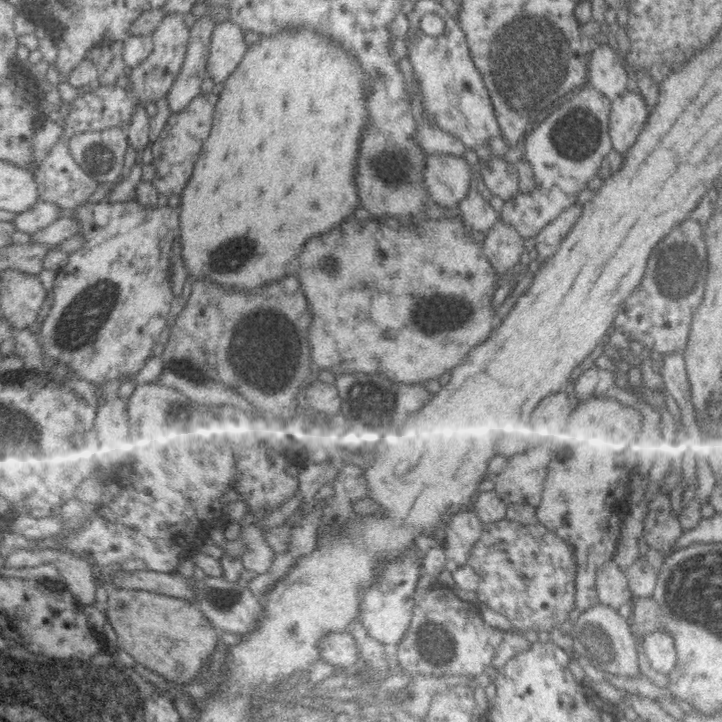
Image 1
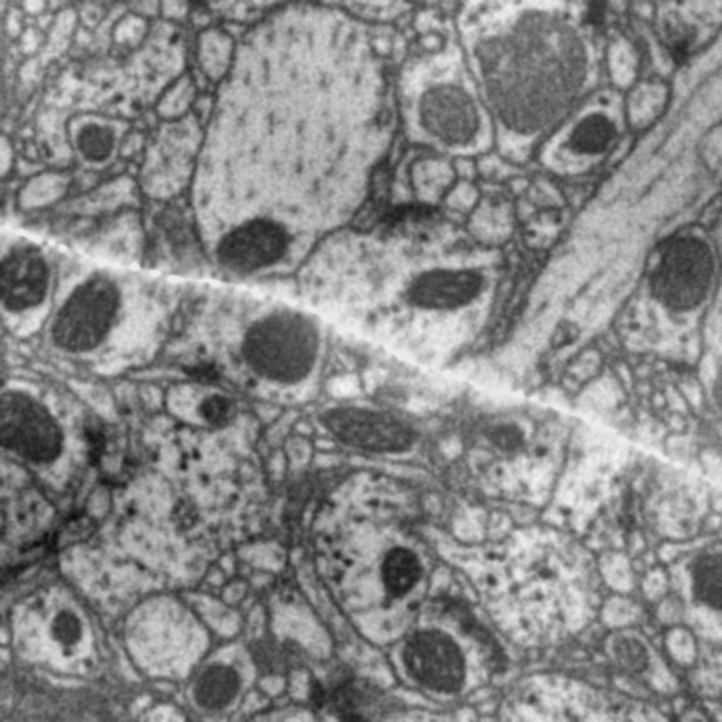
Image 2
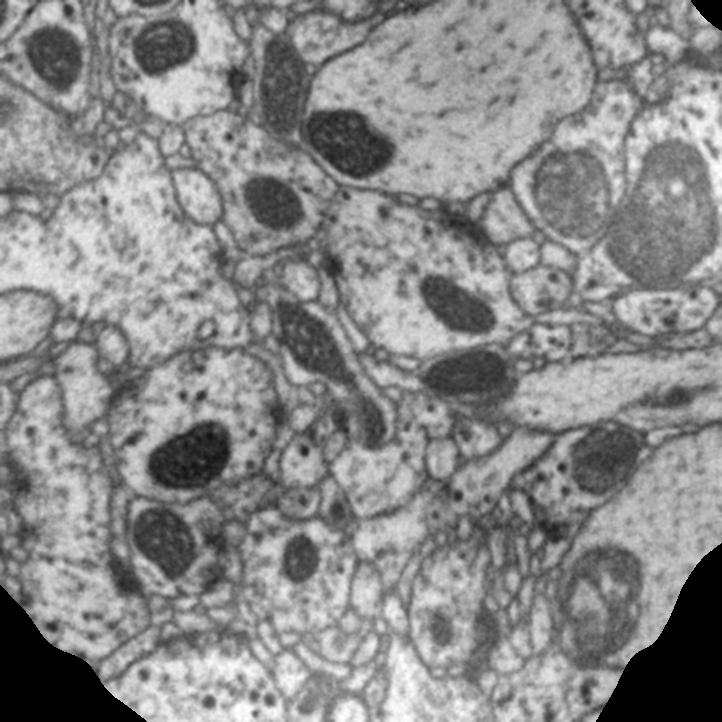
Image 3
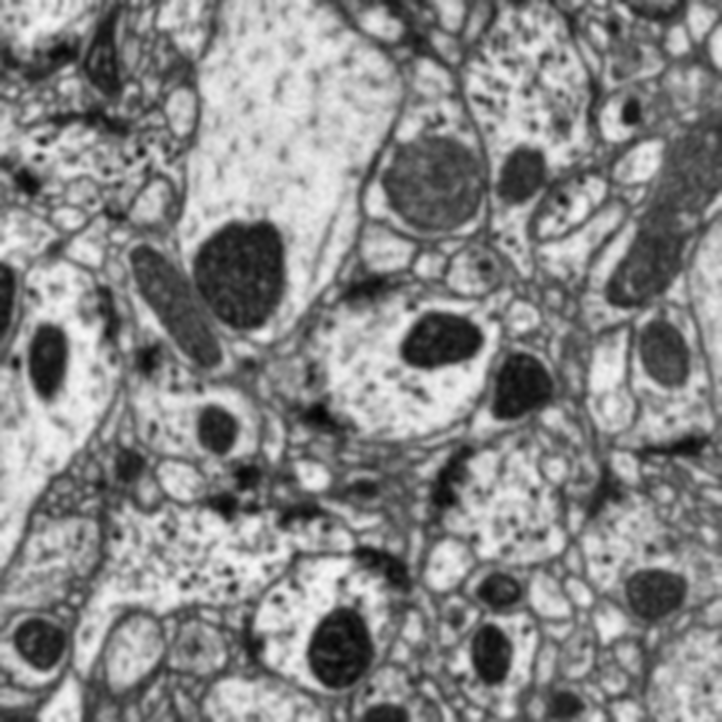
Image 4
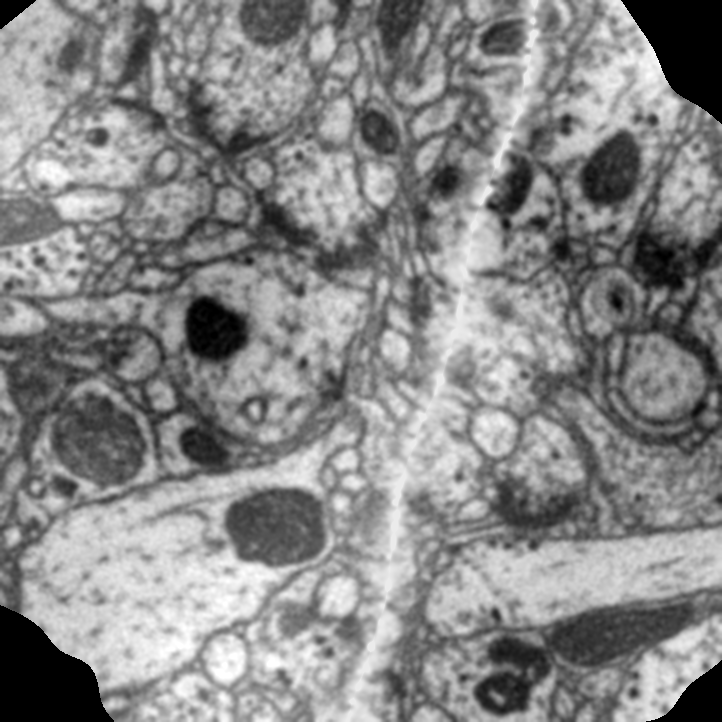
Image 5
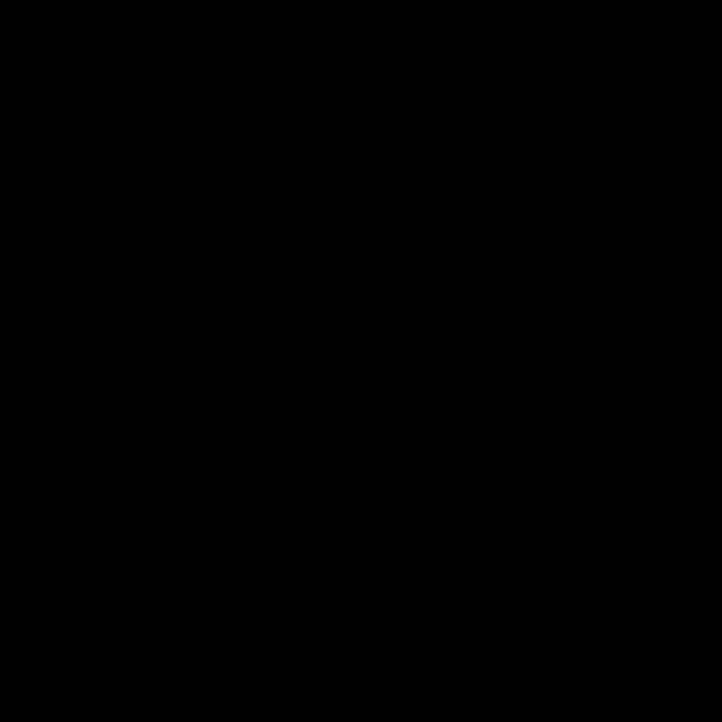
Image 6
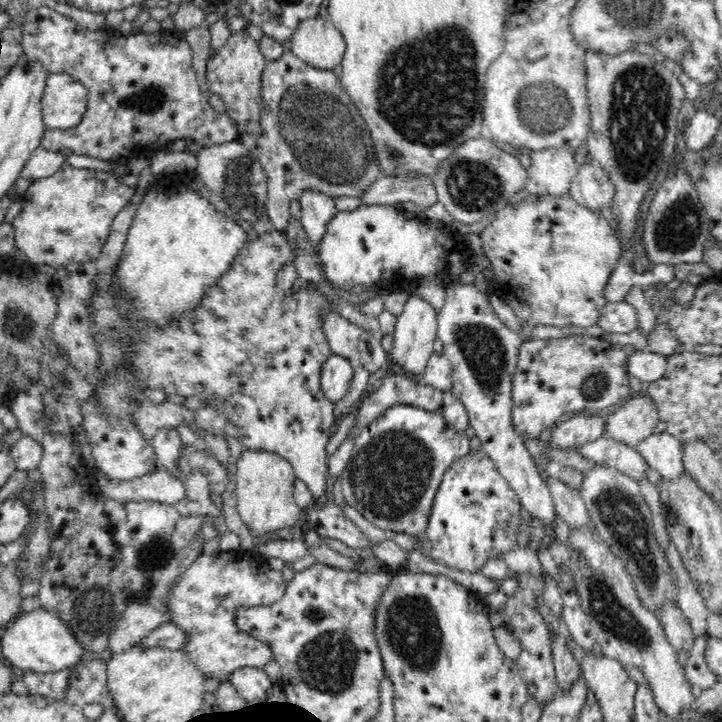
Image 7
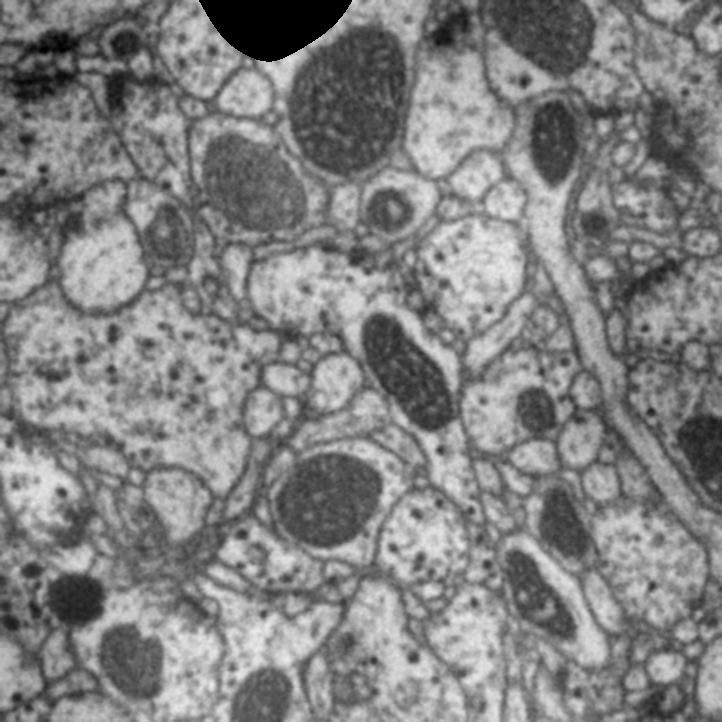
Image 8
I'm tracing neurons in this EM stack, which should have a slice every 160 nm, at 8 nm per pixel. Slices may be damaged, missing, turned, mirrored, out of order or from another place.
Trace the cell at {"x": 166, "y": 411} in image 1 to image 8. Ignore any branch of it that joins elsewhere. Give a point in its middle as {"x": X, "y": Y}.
{"x": 263, "y": 411}

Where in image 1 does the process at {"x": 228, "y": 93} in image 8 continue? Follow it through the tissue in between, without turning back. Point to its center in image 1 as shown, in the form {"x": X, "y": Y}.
{"x": 228, "y": 51}

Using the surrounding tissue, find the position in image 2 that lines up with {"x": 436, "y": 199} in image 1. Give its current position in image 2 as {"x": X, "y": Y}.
{"x": 422, "y": 193}

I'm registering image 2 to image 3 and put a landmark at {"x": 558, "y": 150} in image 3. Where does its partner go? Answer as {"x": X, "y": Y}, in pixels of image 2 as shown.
{"x": 416, "y": 95}

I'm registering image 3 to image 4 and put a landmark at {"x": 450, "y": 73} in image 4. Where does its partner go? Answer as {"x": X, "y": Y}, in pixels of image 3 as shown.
{"x": 636, "y": 107}

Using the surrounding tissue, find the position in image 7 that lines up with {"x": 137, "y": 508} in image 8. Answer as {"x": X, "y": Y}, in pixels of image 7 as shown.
{"x": 230, "y": 471}

